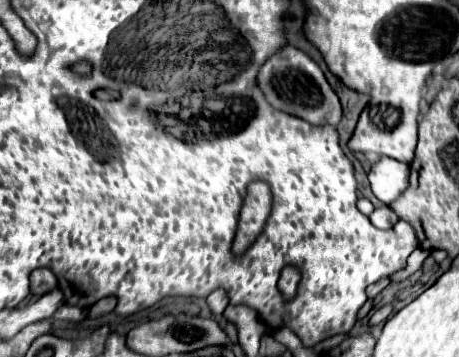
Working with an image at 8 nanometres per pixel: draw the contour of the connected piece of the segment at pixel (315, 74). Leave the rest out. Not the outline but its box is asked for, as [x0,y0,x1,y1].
[259,46,343,126]

